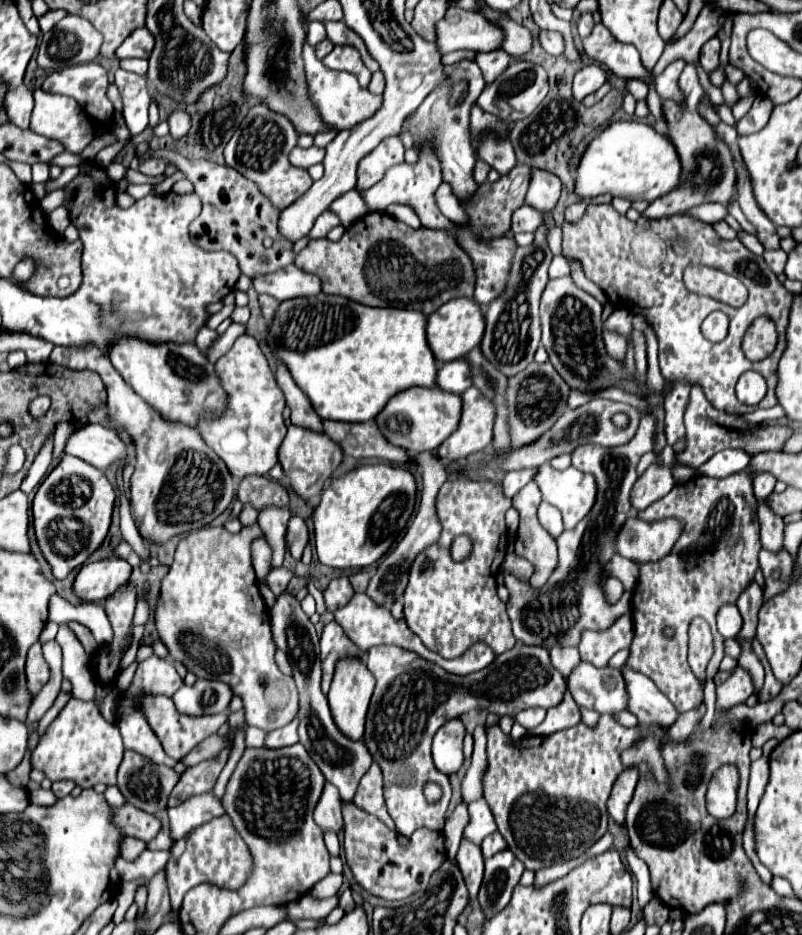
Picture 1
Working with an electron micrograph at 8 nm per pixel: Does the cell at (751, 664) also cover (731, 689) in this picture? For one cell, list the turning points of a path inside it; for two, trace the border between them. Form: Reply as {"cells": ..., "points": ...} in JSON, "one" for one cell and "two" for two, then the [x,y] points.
{"cells":"two","points":[[737,667],[743,668],[746,672],[748,672],[749,677],[752,679],[753,694]]}

